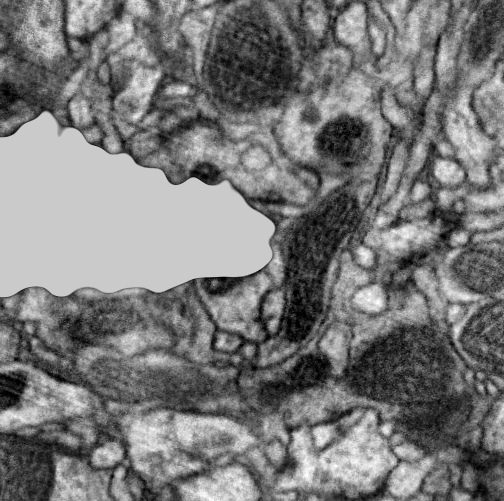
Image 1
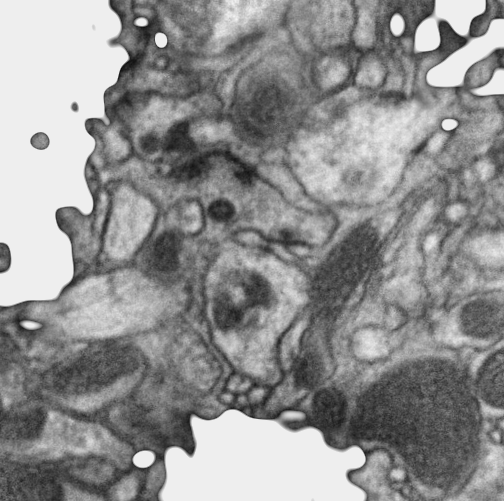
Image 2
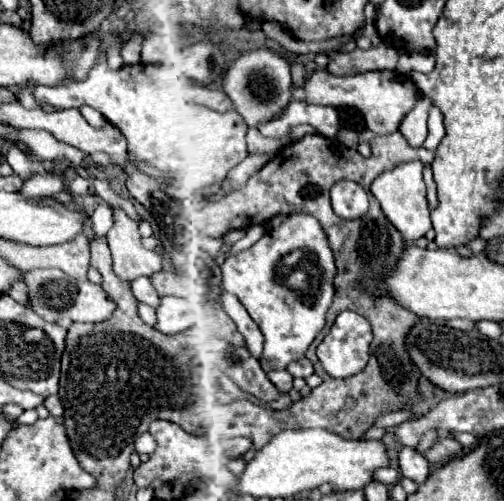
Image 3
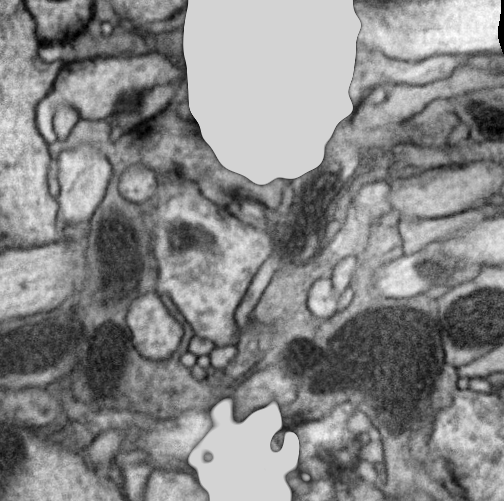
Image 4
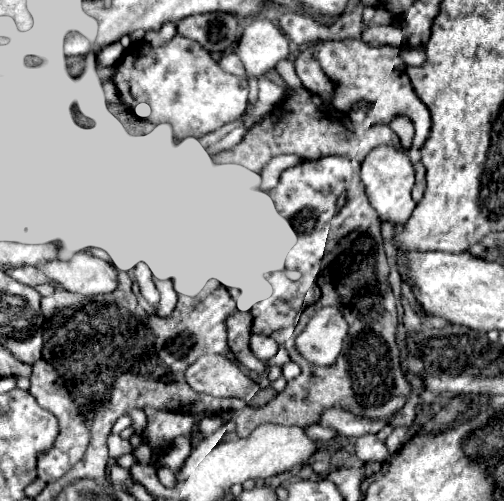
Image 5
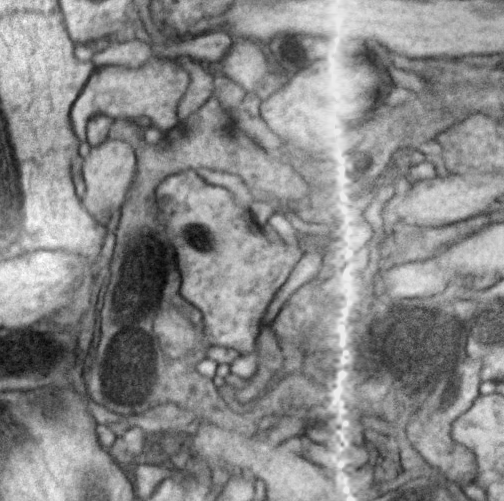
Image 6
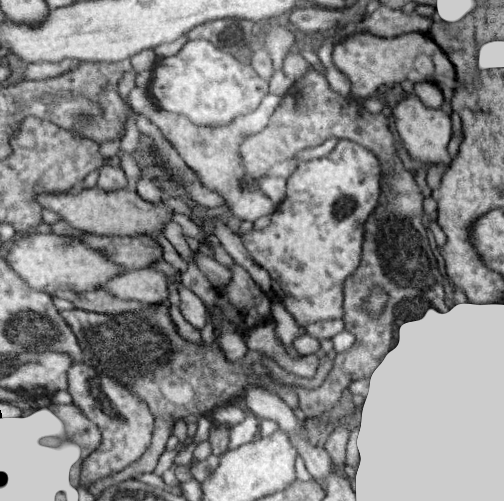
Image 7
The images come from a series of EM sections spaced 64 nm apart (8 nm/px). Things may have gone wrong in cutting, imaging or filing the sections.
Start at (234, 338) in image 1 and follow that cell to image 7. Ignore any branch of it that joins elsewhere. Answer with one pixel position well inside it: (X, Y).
(325, 330)

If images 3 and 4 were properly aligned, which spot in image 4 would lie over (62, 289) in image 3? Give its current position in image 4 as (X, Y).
(430, 261)

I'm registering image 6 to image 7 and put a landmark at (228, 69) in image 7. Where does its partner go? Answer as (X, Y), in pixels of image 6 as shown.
(298, 88)

